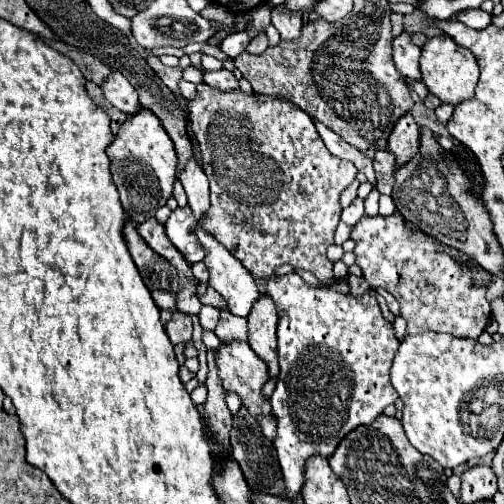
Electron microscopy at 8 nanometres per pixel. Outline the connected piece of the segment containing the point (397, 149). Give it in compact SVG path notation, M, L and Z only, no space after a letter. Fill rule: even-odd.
M407 113L397 121L395 129L389 135L389 151L397 157L397 165L403 165L415 157L417 149L419 149L419 125L415 123L413 115Z

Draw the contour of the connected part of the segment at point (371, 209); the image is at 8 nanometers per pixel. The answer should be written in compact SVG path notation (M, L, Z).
M374 188L364 200L364 215L377 215L379 210L379 191Z

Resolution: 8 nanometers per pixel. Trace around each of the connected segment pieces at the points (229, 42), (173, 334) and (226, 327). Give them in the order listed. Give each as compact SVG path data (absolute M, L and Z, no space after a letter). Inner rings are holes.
M235 31L235 33L231 33L229 37L225 37L219 47L221 47L221 51L227 53L229 57L237 57L239 53L245 51L247 43L249 43L249 35L247 35L245 31Z
M177 313L173 315L173 319L169 321L167 325L167 335L171 339L173 345L177 343L183 343L183 341L189 341L191 335L193 335L193 323L191 323L191 317L185 315L185 313Z
M225 307L221 309L221 319L215 327L215 335L225 341L225 343L231 343L233 339L243 339L247 341L247 319L241 319L241 317L235 317L233 313L229 313Z

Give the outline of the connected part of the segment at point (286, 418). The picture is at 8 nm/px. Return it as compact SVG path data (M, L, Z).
M295 273L285 277L271 277L267 281L267 295L273 297L279 311L277 351L281 373L271 395L271 407L277 419L275 449L285 479L285 491L279 497L293 501L301 493L301 487L305 483L303 471L309 457L319 455L329 459L339 441L351 429L373 423L389 403L395 403L399 399L389 379L389 369L397 353L399 339L395 337L393 325L383 319L379 303L373 295L353 297L335 293L329 287L317 289L307 285Z

